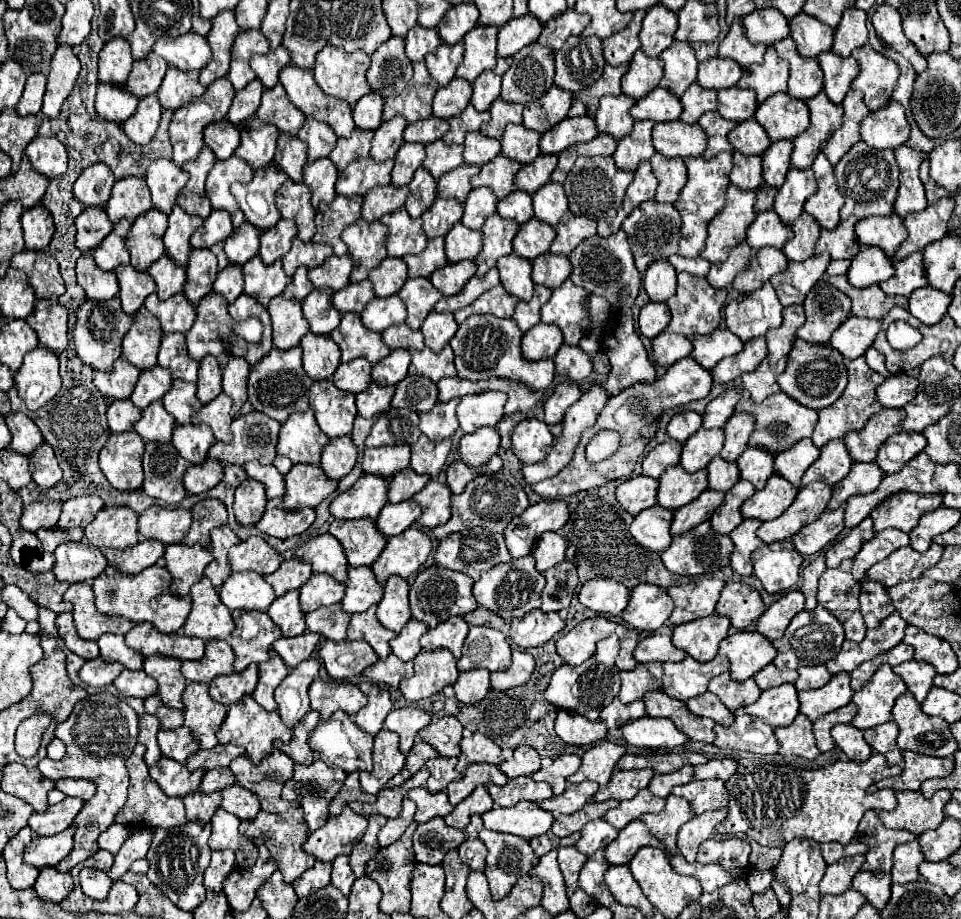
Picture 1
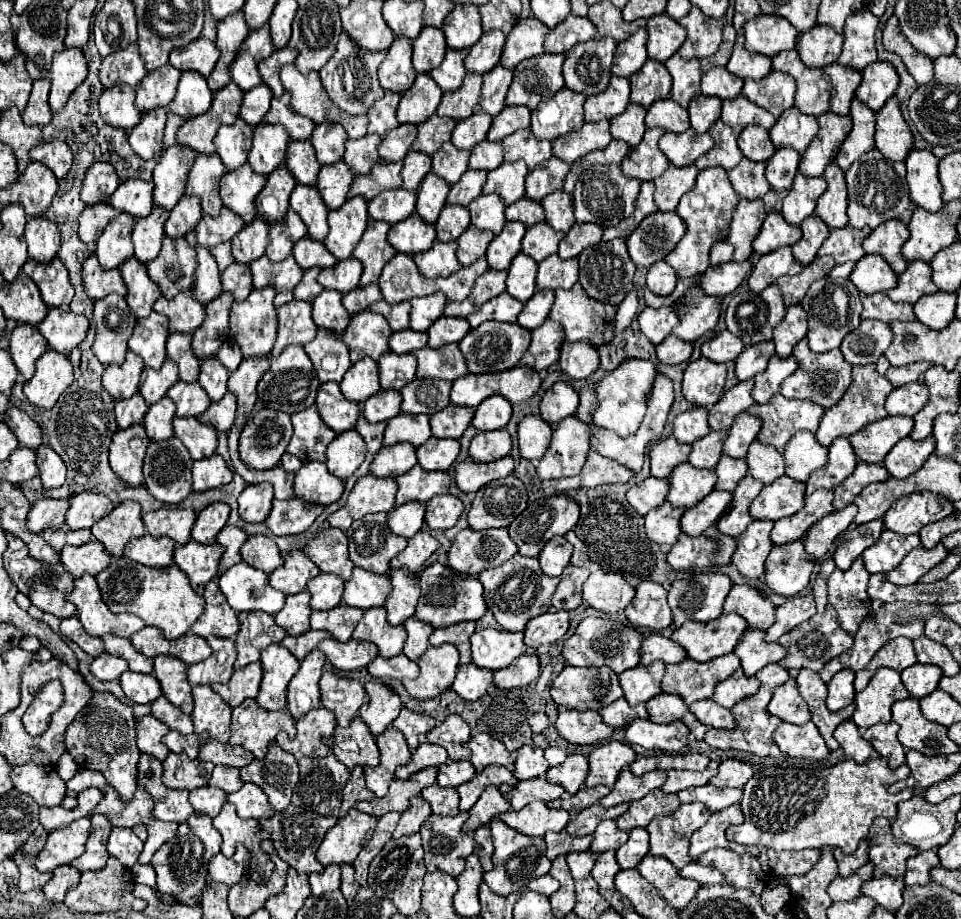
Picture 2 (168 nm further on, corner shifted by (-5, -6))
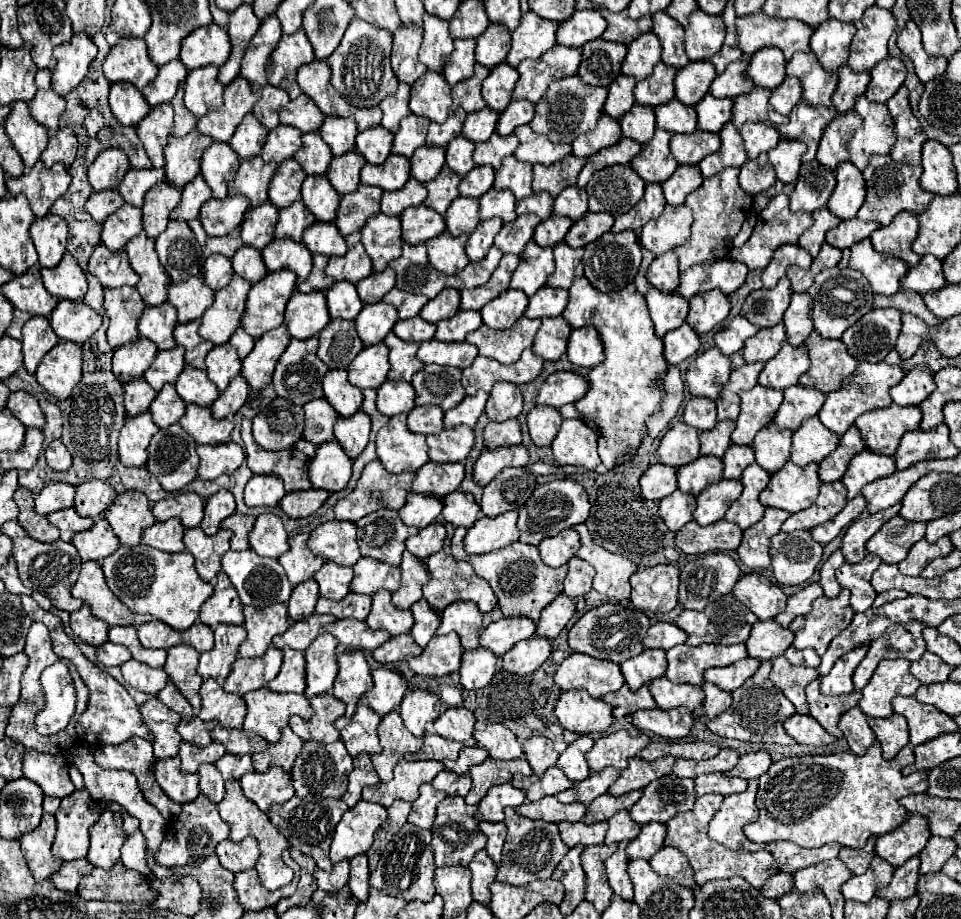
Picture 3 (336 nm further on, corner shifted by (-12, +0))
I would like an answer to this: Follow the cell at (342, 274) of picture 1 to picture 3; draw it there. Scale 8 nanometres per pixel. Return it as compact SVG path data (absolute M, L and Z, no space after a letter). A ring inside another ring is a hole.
M358 243L352 249L348 249L342 257L330 257L326 273L334 277L336 281L350 281L358 283L362 277L368 277L372 273L372 261L364 251L364 245Z

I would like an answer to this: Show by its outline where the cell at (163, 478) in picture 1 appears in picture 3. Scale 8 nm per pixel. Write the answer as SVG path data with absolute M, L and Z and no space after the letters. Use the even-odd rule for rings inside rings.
M178 425L160 429L148 445L146 469L156 475L162 489L182 491L198 475L196 441Z

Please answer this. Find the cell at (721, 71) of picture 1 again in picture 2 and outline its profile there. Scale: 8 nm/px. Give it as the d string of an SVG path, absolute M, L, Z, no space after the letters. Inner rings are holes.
M725 67L709 69L701 79L701 93L715 95L719 99L733 99L741 93L743 81L737 75L729 73Z

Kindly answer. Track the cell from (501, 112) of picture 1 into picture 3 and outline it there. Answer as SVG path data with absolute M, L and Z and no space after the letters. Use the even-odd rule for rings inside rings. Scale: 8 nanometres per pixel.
M524 99L512 101L508 105L508 109L500 115L498 125L496 125L496 133L506 137L506 135L514 133L516 127L528 125L532 121L532 117L534 117L534 105L530 101L524 101Z

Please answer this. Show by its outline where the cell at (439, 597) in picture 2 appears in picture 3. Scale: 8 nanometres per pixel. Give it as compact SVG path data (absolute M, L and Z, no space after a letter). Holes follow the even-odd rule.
M438 551L428 557L426 565L430 569L430 581L424 585L424 599L430 603L432 609L442 611L454 601L474 601L482 613L488 613L496 607L494 591L490 589L490 585L482 577L476 577L470 563L456 561L448 551Z

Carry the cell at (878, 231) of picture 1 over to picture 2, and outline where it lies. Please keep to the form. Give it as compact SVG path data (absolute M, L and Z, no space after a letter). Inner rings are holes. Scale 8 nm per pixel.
M893 219L893 221L881 223L875 231L871 231L871 235L865 237L863 249L867 253L879 253L879 255L883 255L885 261L899 275L907 267L907 261L901 255L901 247L903 247L903 243L907 239L909 239L907 225L901 223L901 221L897 221L897 219Z

